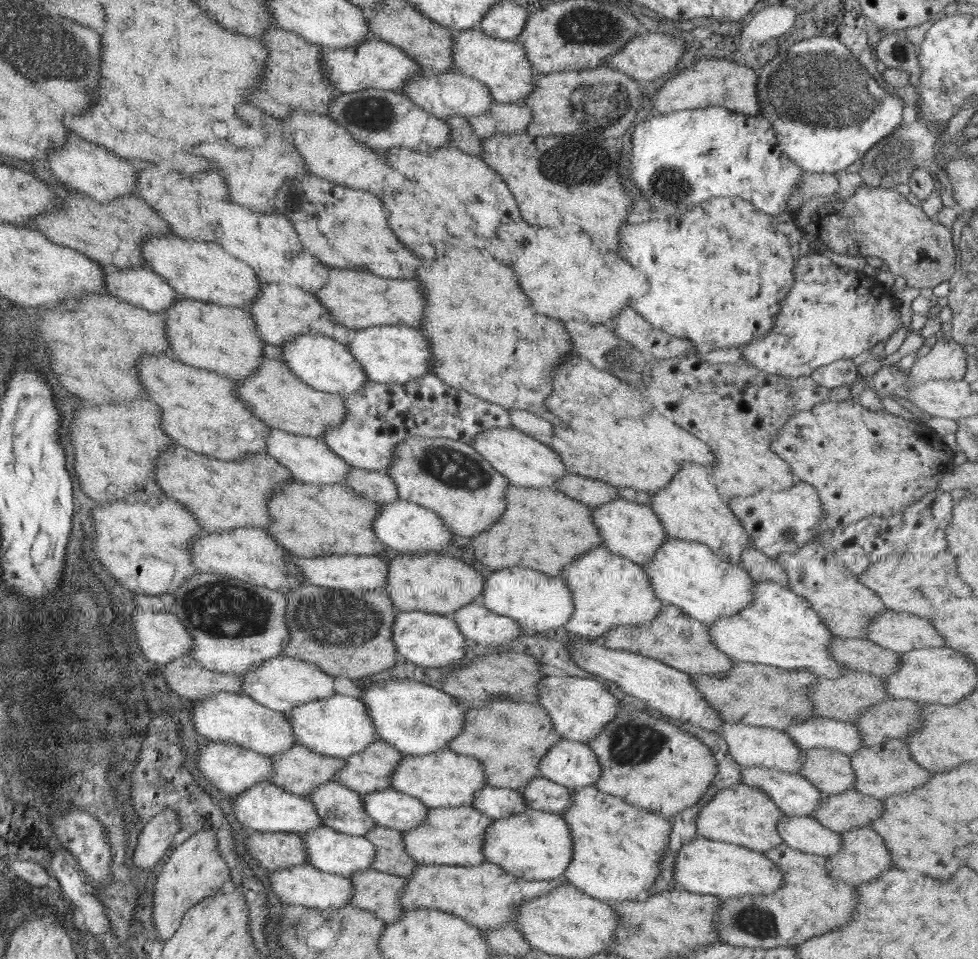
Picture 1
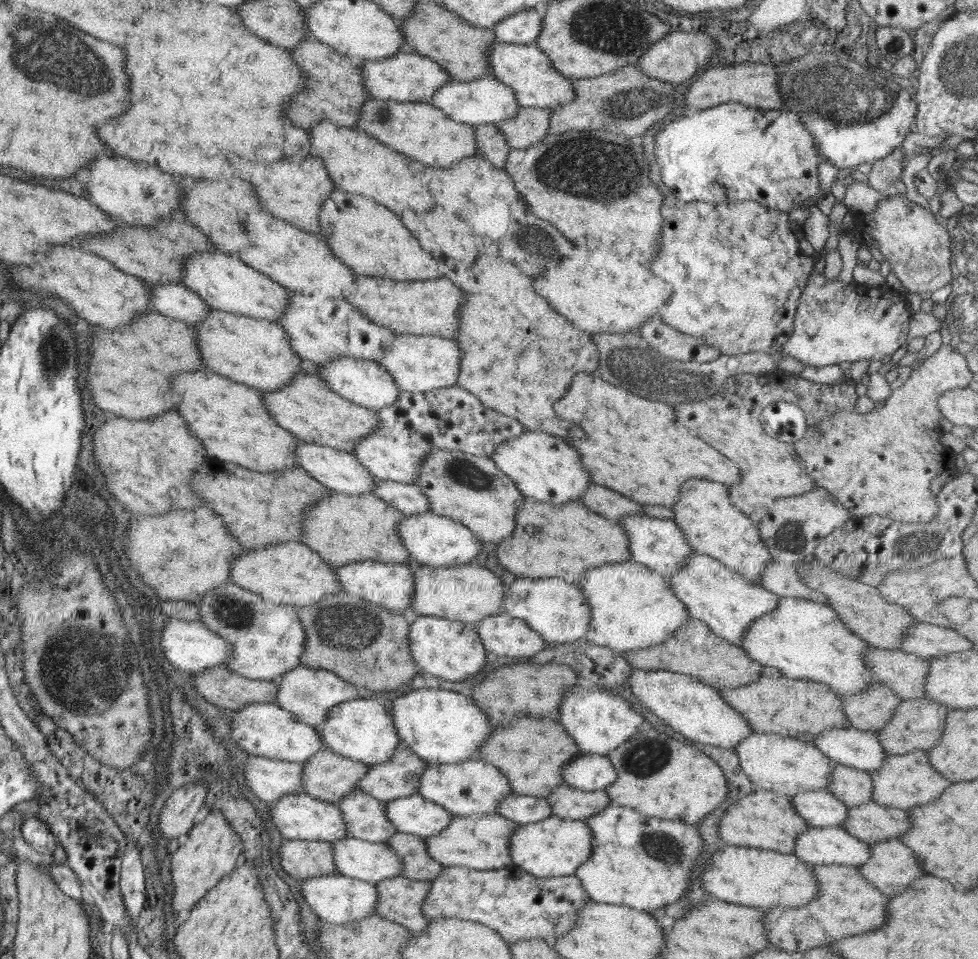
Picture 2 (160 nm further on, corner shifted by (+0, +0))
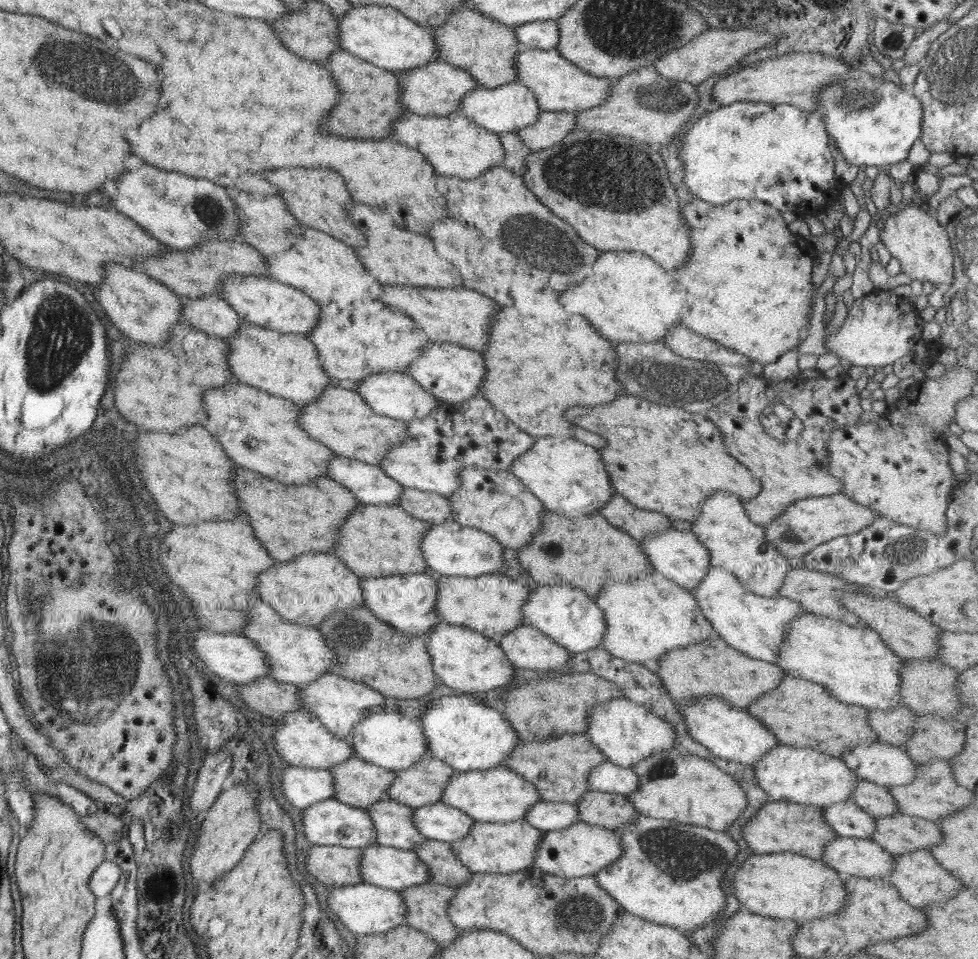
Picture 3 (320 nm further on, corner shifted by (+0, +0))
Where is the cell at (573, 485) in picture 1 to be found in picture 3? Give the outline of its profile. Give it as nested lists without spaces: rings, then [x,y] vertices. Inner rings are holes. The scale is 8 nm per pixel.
[[[615,493],[605,504],[600,514],[612,525],[638,540],[644,540],[649,534],[664,532],[671,528],[671,518],[656,511],[635,507],[627,498]]]

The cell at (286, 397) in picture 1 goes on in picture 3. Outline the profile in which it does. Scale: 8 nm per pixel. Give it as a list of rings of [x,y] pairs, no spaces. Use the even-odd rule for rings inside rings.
[[[329,385],[310,404],[301,405],[299,423],[313,439],[331,447],[340,457],[378,465],[386,453],[409,440],[407,424],[400,419],[376,413],[358,391]]]

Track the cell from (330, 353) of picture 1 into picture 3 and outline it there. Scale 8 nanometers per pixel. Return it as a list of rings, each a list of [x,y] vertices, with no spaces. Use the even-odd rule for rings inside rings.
[[[376,373],[371,374],[364,380],[356,381],[358,392],[361,397],[373,408],[373,410],[388,418],[400,419],[401,421],[411,422],[415,418],[424,418],[434,409],[440,407],[440,400],[416,382],[408,373]]]

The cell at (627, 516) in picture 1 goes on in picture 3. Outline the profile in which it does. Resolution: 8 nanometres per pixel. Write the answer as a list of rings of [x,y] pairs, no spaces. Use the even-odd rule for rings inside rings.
[[[671,527],[664,532],[649,534],[644,540],[640,540],[640,544],[655,572],[690,592],[698,587],[698,583],[702,583],[708,567],[711,566],[711,554],[708,548],[701,544],[692,531],[678,531]]]

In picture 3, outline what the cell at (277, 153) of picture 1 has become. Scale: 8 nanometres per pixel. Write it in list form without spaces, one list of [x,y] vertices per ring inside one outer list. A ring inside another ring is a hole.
[[[294,168],[292,180],[294,184],[284,188],[282,196],[290,212],[294,212],[294,208],[302,210],[302,216],[298,216],[302,220],[302,226],[323,231],[351,247],[359,248],[367,243],[367,236],[355,226],[348,216],[346,206],[352,202],[352,196],[346,190],[346,181],[338,172],[328,170],[328,168]]]

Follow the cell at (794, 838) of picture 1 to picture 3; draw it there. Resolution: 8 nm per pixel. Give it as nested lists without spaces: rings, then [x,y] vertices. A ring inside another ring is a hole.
[[[837,836],[824,847],[824,861],[842,876],[888,878],[893,871],[893,855],[872,839]]]

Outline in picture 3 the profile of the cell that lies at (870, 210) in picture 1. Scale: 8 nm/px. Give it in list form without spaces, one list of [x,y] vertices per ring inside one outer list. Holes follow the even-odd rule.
[[[907,202],[901,205],[894,216],[889,216],[879,233],[879,241],[886,246],[892,257],[897,258],[901,264],[901,272],[907,274],[912,281],[930,281],[934,284],[949,285],[953,281],[953,250],[947,230],[938,221],[936,216],[924,210],[920,202]]]

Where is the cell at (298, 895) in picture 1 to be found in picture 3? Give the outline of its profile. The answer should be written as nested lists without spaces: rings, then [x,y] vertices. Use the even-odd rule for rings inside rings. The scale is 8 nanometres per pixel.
[[[366,882],[349,884],[344,888],[329,888],[328,911],[336,914],[340,922],[348,926],[348,930],[356,935],[374,935],[388,932],[397,926],[406,924],[407,904],[403,901],[399,891],[374,886]]]

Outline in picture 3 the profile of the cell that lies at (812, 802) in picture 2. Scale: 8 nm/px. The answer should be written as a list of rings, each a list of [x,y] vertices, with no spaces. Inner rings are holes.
[[[854,802],[822,807],[825,821],[842,837],[870,839],[875,831],[875,817]]]

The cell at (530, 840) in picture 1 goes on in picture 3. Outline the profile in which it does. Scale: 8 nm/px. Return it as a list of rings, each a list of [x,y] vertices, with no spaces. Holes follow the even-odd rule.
[[[582,821],[562,830],[543,831],[533,866],[544,873],[562,878],[595,876],[622,855],[621,838],[613,830]]]

